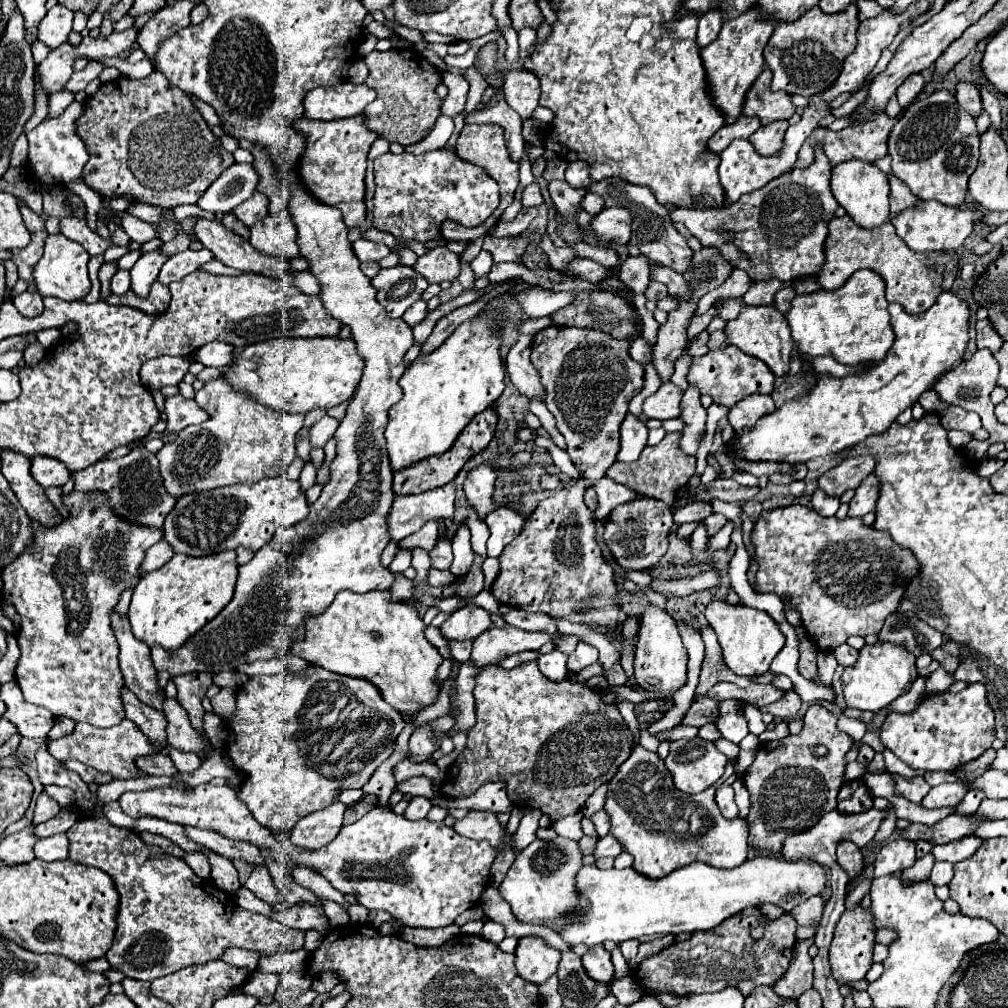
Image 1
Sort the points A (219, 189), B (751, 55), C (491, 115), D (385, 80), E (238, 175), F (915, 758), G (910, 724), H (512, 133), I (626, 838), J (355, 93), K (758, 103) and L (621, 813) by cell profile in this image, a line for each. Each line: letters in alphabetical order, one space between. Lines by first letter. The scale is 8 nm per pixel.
A E
B
C H
D
F G
I L
J
K

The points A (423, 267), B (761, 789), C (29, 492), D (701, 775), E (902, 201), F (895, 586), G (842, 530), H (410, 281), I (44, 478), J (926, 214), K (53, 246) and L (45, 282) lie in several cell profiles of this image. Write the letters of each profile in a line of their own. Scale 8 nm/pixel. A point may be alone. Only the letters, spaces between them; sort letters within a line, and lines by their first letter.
A
B
C
D
E
F G
H
I
J
K L

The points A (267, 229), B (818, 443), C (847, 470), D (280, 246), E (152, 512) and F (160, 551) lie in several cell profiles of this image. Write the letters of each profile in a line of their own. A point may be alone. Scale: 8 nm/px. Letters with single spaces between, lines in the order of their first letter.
A D
B
C
E
F

